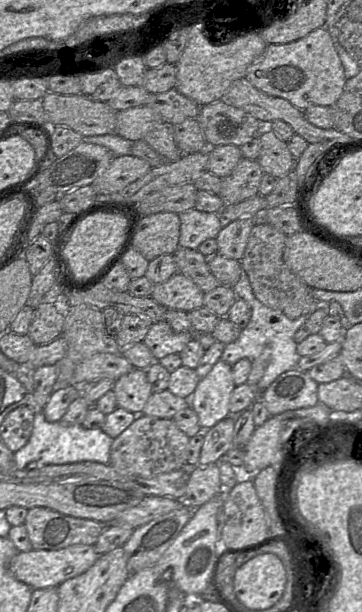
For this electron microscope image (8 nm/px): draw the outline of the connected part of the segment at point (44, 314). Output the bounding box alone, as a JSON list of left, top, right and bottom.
[27,304,65,345]

